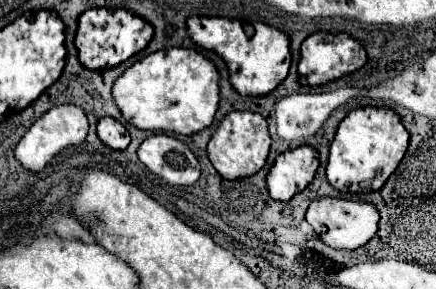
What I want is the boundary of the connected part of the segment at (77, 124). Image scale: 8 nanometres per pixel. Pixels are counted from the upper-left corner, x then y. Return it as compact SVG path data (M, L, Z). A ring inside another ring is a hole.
M60 104L60 106L54 106L46 112L46 116L40 116L30 128L28 132L24 134L24 138L18 142L16 146L16 158L18 162L30 170L30 172L40 172L44 170L44 166L50 162L50 158L54 154L58 154L60 150L68 148L68 146L74 146L74 144L80 144L88 134L88 118L86 118L86 112L76 106L76 104Z

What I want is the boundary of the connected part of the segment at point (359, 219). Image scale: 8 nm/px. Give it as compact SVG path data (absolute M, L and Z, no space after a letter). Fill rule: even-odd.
M316 198L306 212L306 222L314 228L318 238L328 244L330 248L342 248L342 250L356 250L364 246L378 230L380 214L374 204L370 202L356 202L356 200L342 200L342 198Z

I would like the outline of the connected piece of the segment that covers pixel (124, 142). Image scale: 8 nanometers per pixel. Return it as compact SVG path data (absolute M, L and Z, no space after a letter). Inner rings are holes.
M114 118L98 120L98 138L114 150L124 150L130 144L130 132L126 130L124 124L120 124Z

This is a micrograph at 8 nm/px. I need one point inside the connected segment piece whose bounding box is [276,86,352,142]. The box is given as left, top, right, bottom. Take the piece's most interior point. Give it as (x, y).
(298, 116)

